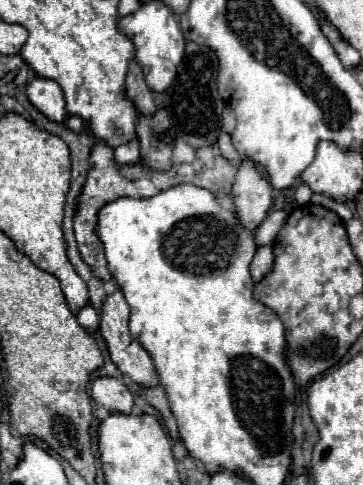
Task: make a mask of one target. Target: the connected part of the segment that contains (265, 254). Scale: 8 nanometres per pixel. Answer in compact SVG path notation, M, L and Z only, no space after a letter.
M261 246L259 252L255 254L255 260L251 262L251 274L253 274L253 280L255 280L255 282L261 282L261 280L271 272L273 262L275 262L273 248L271 248L271 246Z

